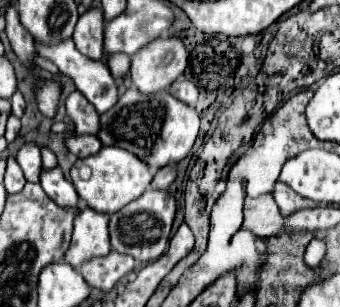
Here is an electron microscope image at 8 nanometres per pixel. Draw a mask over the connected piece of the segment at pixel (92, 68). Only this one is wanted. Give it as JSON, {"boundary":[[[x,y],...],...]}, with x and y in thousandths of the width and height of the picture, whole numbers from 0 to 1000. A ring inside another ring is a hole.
{"boundary":[[[212,124],[176,137],[176,143],[165,143],[165,150],[124,150],[124,143],[112,150],[112,143],[106,143],[106,156],[112,156],[112,176],[118,176],[124,189],[159,202],[159,208],[171,215],[171,228],[218,267],[224,293],[235,293],[235,300],[259,319],[259,332],[288,358],[288,371],[318,365],[318,358],[341,339],[341,326],[353,319],[347,274],[335,267],[335,254],[329,254],[318,215],[300,208],[300,202],[288,202],[288,195],[271,195],[271,189],[235,176],[235,169],[224,163]]]}

